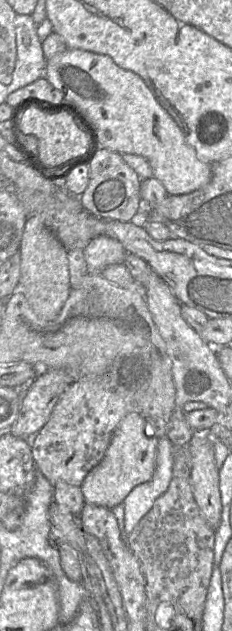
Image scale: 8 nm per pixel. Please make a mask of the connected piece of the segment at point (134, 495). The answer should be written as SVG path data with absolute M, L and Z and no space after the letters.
M166 437L158 438L156 467L153 477L135 486L124 498L124 531L129 534L150 510L154 501L164 494L172 477L173 444Z

